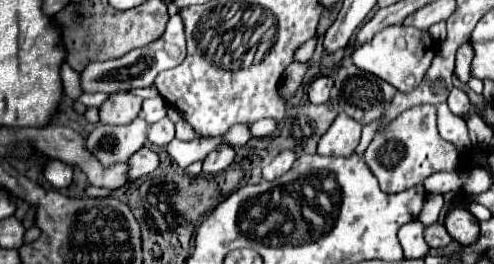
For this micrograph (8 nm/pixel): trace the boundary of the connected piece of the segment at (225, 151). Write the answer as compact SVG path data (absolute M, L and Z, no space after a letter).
M220 146L220 148L212 150L212 152L204 158L202 172L206 172L206 174L222 172L222 170L226 170L226 168L232 164L234 156L236 156L236 152L234 152L232 148L228 148L228 146Z

